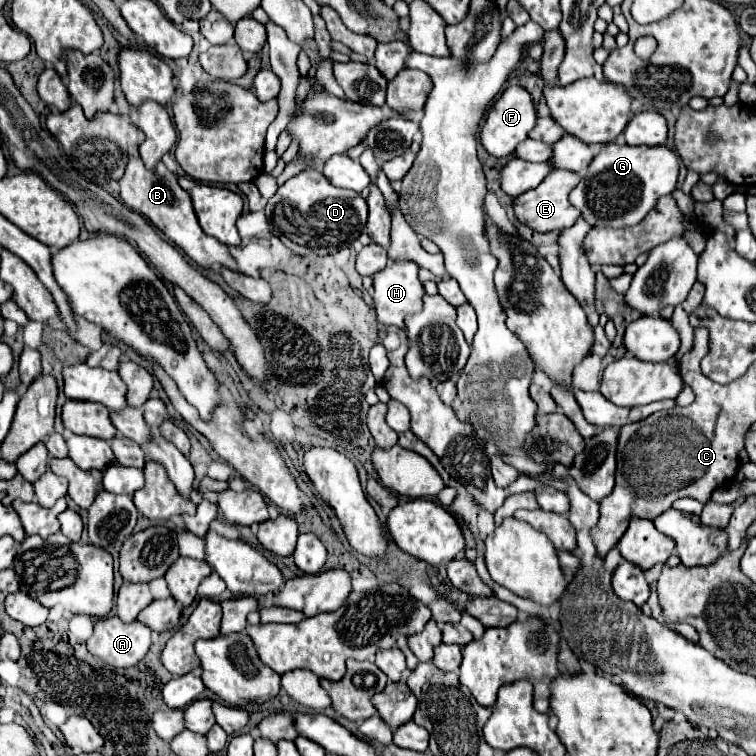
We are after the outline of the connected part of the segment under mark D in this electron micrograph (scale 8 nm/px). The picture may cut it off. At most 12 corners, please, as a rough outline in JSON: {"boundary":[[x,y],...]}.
{"boundary":[[317,170],[267,202],[271,234],[307,248],[351,246],[361,194]]}

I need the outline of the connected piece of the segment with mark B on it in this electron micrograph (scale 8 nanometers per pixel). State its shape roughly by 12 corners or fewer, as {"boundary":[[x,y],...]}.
{"boundary":[[131,156],[119,196],[203,268],[237,270],[163,162]]}

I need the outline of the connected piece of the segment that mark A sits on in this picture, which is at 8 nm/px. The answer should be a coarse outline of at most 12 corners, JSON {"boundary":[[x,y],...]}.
{"boundary":[[95,622],[87,650],[113,668],[145,658],[151,628]]}

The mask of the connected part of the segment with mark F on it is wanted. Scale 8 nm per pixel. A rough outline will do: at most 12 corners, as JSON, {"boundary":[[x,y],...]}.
{"boundary":[[509,86],[479,134],[495,158],[511,156],[535,128],[529,92]]}

